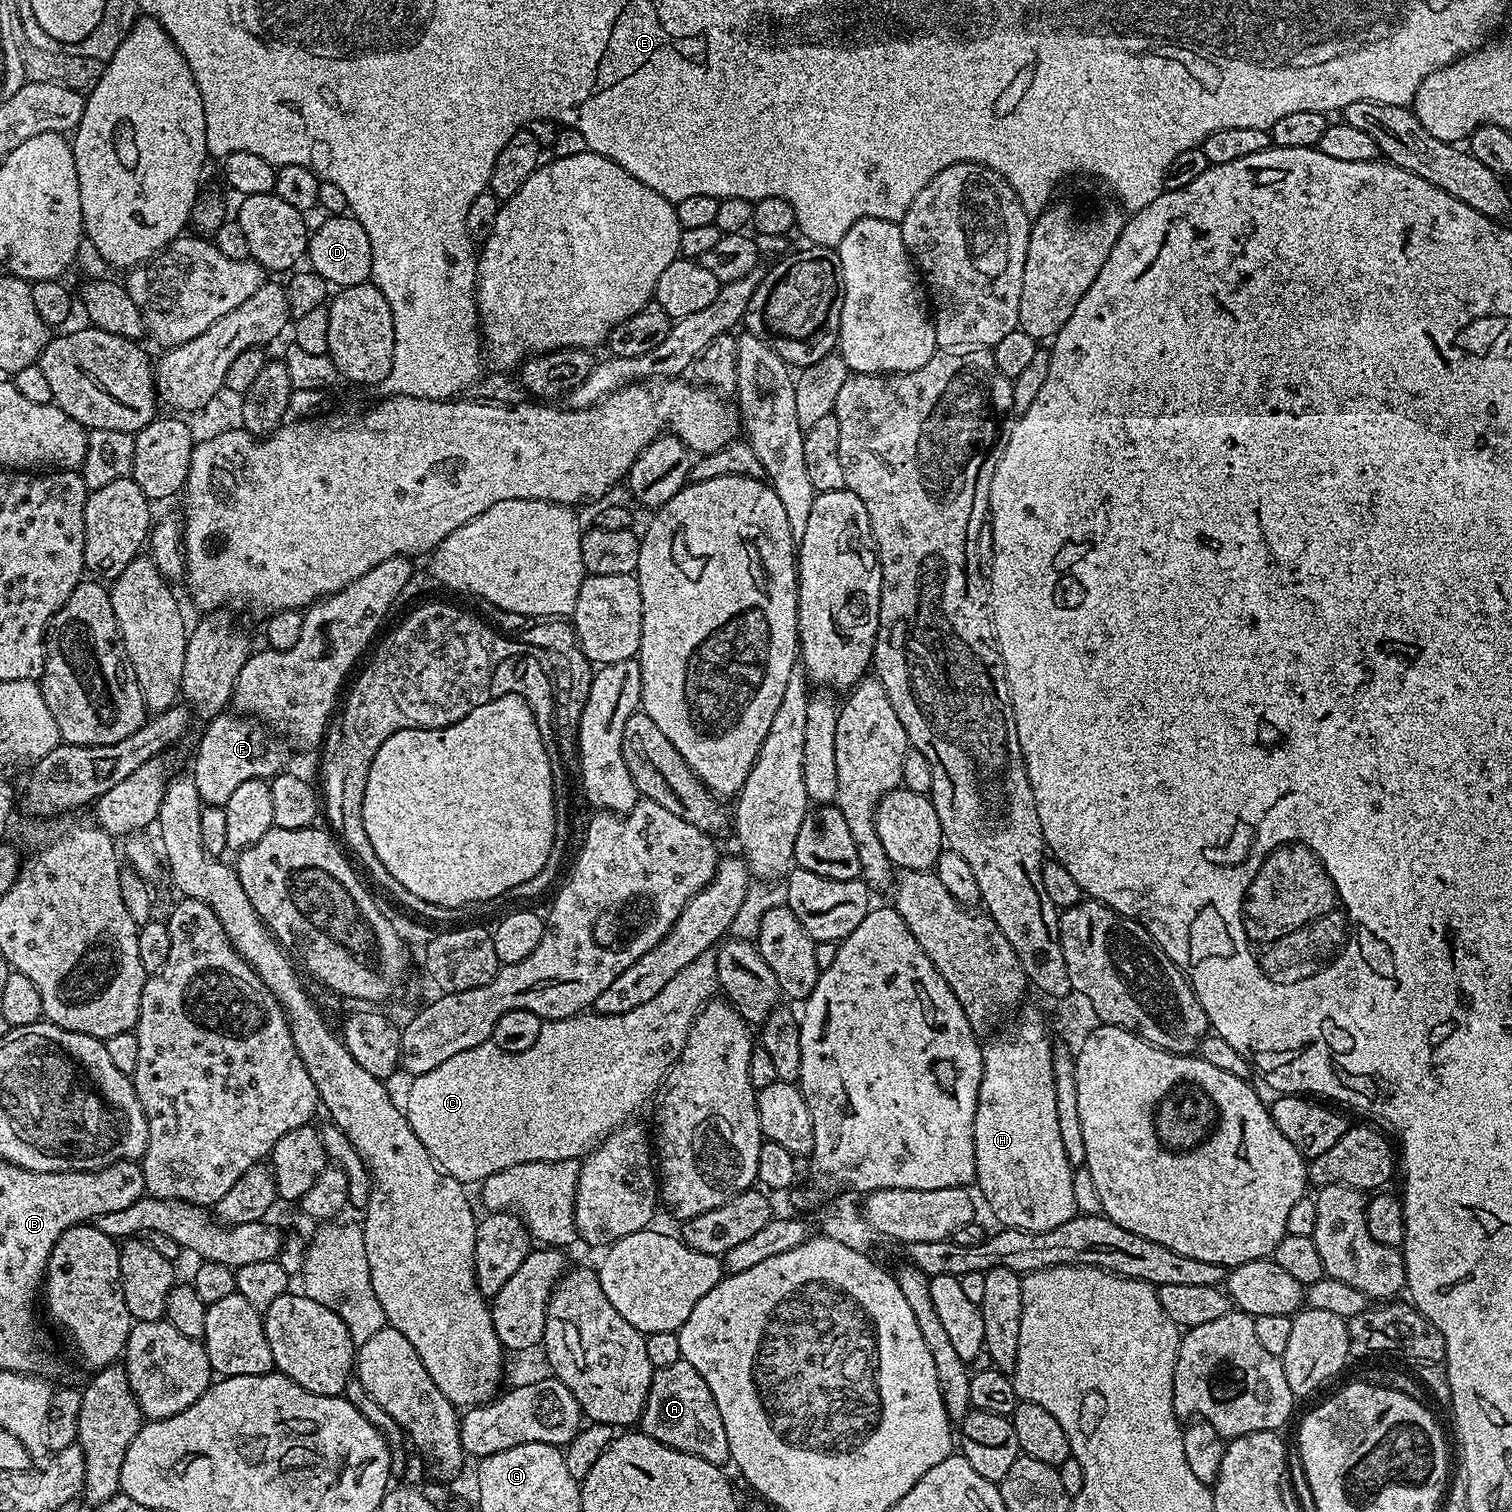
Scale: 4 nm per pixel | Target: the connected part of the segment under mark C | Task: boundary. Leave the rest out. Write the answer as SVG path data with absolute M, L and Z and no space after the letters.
M715 951L703 952L698 954L698 958L694 958L694 962L690 962L690 966L682 966L682 970L678 970L678 974L674 978L670 978L670 982L666 982L666 986L658 994L654 994L654 998L650 998L650 1002L645 1002L643 1006L634 1006L630 1010L626 1010L626 1014L606 1014L605 1016L597 1016L595 1014L577 1014L570 1018L562 1018L561 1020L546 1020L541 1023L538 1030L538 1038L534 1041L534 1046L530 1046L530 1050L522 1050L522 1054L510 1054L509 1052L503 1052L498 1050L498 1046L494 1046L491 1042L486 1044L479 1044L474 1046L470 1050L462 1050L462 1054L454 1054L450 1058L446 1058L446 1062L442 1062L442 1066L434 1066L434 1070L426 1070L426 1074L421 1076L411 1077L410 1083L412 1085L408 1088L408 1097L402 1100L402 1107L404 1110L404 1116L410 1122L410 1130L414 1130L414 1134L418 1134L418 1142L422 1142L422 1146L426 1146L426 1150L433 1158L436 1159L436 1164L446 1173L454 1177L455 1180L459 1180L461 1184L465 1186L479 1185L481 1181L485 1180L492 1174L497 1174L500 1170L505 1170L508 1166L517 1166L518 1163L528 1162L558 1162L559 1159L576 1159L588 1155L593 1148L597 1148L600 1143L609 1136L616 1128L621 1127L633 1119L632 1116L644 1103L651 1101L655 1097L656 1093L660 1091L660 1085L663 1084L666 1074L674 1066L674 1062L682 1054L682 1050L686 1046L686 1038L690 1034L690 1026L696 1020L696 1015L700 1012L700 1009L713 999L717 995L720 983L718 982L718 966L716 965L716 953Z

